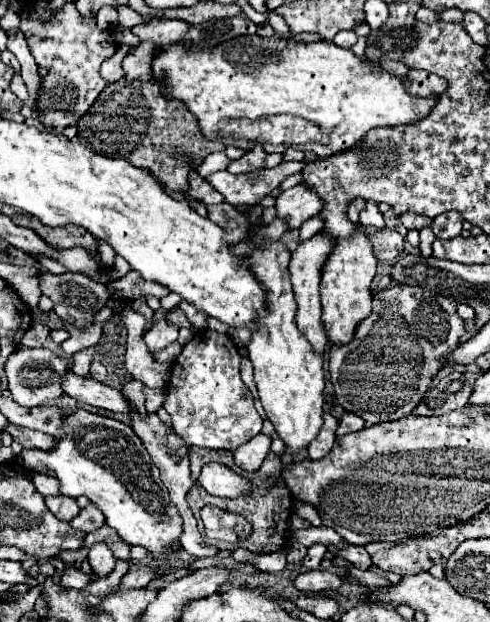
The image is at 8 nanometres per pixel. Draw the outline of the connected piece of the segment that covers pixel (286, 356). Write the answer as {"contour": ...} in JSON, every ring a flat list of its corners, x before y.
{"contour":[[272,242,272,244,256,244,258,246,258,250,256,252,252,252,248,258,252,260,252,268,254,268,254,272,256,272,256,278,268,288,268,296,270,296,270,304,268,304,268,316,264,316,264,330,266,330,266,334,262,334,262,336,252,336,252,340,250,340,250,344,246,346,248,348,248,352,250,352,250,362,252,362,252,366,254,366,254,382,256,382,256,388,258,388,258,396,260,396,260,402,262,402,262,408,264,408,264,412,266,412,266,416,268,416,268,420,274,424,274,428,276,428,276,434,282,438,282,442,286,444,286,452,290,452,290,454,298,454,302,448,306,448,318,434,320,434,320,430,322,430,322,416,324,416,324,370,322,370,322,356,320,354,316,354,316,352,312,352,312,346,308,344,308,340,298,332,298,328,296,328,296,322,294,322,294,314,296,314,296,302,294,302,294,294,292,294,292,286,290,286,290,272,288,272,288,262,290,262,290,252,288,252,288,248,282,244,282,242]]}

